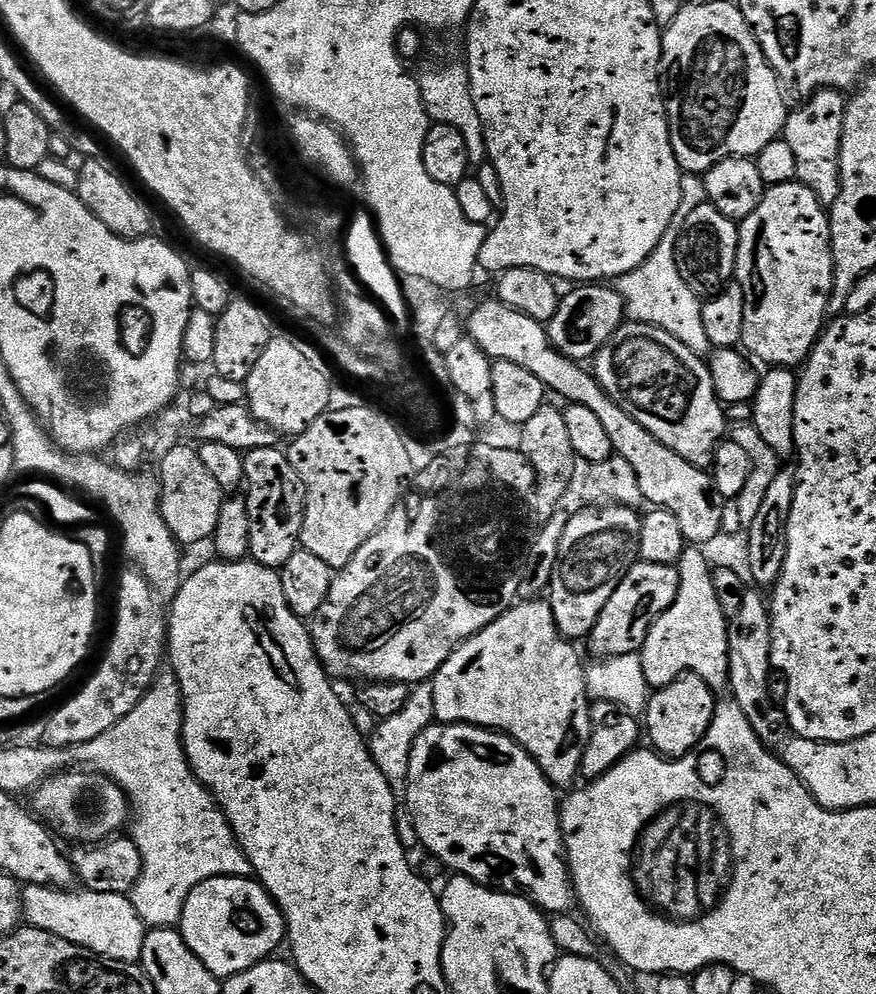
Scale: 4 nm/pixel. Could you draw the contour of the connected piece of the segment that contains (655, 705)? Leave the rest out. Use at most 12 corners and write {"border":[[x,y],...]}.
{"border":[[677,675],[642,713],[647,743],[669,760],[710,730],[717,693]]}

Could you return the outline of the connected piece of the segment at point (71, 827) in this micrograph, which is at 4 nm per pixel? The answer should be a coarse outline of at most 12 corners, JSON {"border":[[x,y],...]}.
{"border":[[101,772],[35,789],[35,815],[76,846],[113,839],[128,795]]}

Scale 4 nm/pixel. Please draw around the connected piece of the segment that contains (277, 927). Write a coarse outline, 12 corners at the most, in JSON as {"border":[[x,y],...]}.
{"border":[[215,876],[190,890],[178,930],[218,978],[286,940],[260,881]]}

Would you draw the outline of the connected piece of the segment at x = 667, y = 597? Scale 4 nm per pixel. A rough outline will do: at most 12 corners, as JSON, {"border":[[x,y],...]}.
{"border":[[637,562],[588,637],[597,659],[639,653],[677,600],[675,564]]}

